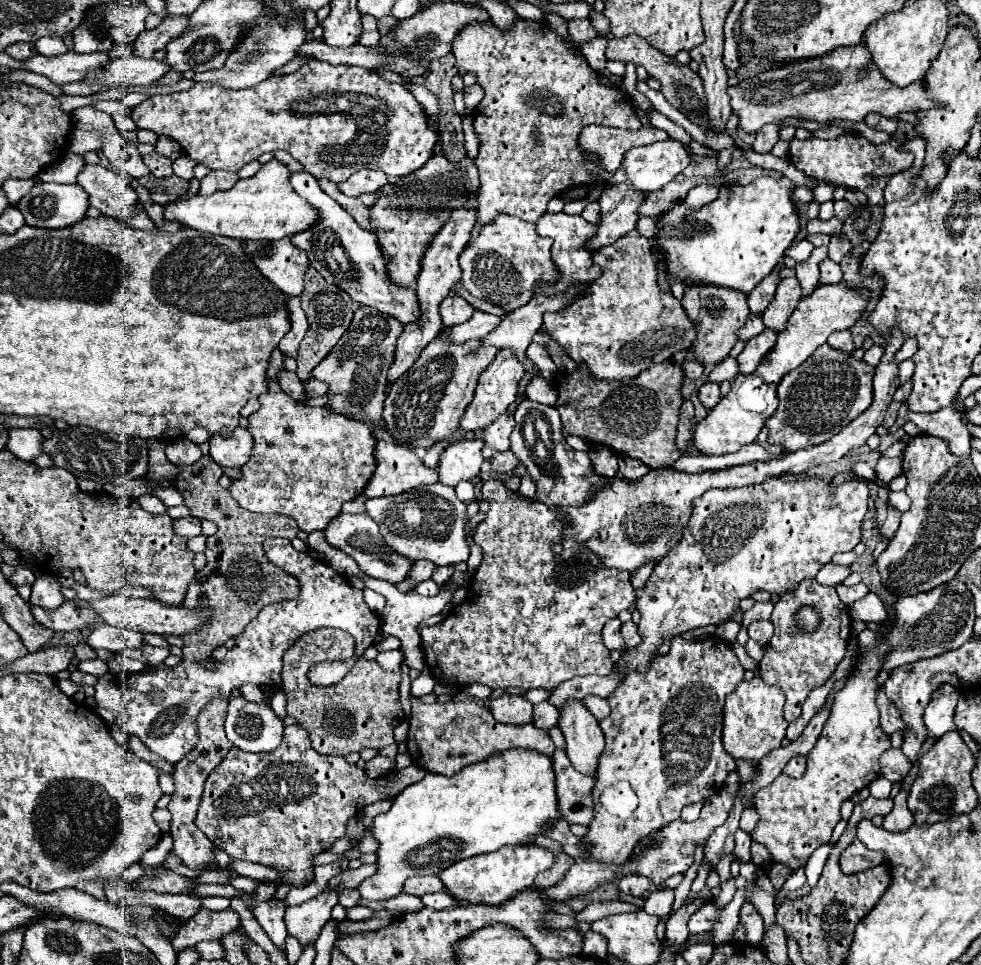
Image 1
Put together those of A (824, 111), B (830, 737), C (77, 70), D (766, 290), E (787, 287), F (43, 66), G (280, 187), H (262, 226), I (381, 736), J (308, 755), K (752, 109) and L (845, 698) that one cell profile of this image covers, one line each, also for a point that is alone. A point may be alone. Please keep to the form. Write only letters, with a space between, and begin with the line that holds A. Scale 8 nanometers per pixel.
A K
B L
C F
D
E
G H
I
J

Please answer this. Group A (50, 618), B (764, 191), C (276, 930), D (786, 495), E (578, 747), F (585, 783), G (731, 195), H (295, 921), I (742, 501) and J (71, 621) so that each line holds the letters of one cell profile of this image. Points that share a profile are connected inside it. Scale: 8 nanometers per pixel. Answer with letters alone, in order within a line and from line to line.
A J
B G
C
D I
E
F
H

